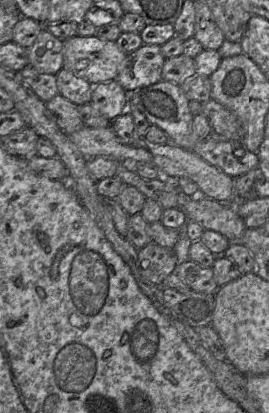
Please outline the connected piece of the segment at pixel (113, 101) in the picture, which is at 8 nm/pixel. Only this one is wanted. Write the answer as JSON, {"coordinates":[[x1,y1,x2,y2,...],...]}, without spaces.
{"coordinates":[[117,80,102,82,94,86,90,103,108,120,113,121,127,111,129,93]]}

